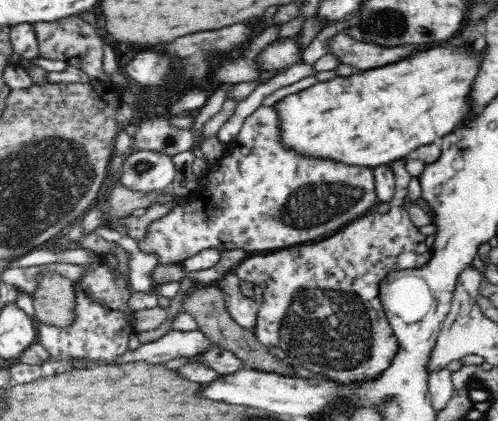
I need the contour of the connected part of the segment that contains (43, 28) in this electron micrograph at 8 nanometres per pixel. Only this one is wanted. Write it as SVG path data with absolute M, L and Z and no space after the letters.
M66 16L52 22L35 22L31 24L38 40L39 57L46 60L62 60L87 74L89 81L111 84L111 77L104 71L103 34L96 32L94 25L82 21L78 16Z

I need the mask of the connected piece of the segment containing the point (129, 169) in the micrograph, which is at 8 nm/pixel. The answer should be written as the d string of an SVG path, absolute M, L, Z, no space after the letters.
M146 150L125 155L121 168L120 186L141 194L168 188L175 175L171 156Z

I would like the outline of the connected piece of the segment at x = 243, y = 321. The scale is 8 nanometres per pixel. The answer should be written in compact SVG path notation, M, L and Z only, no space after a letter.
M226 273L213 284L224 293L223 301L232 320L254 334L258 322L259 303L244 295L242 287L240 288L240 279L238 280L234 274Z

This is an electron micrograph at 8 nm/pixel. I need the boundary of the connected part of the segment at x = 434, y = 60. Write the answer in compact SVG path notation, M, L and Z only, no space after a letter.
M434 48L412 56L410 60L356 71L351 76L340 76L289 94L274 104L278 114L278 140L283 146L291 148L303 158L310 160L329 160L346 166L374 168L391 163L399 158L412 156L419 146L439 142L455 130L468 112L467 94L479 67L478 52L470 50L442 50Z

